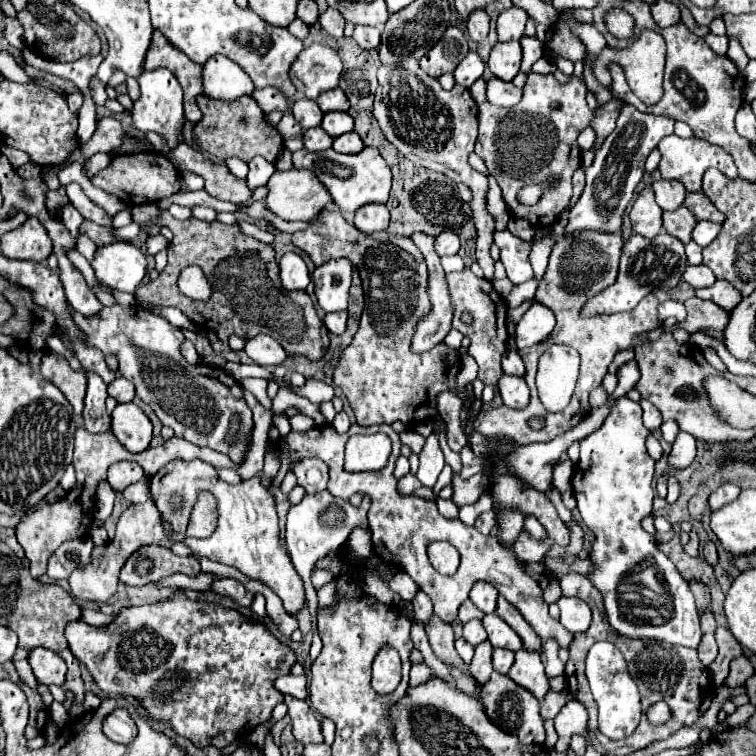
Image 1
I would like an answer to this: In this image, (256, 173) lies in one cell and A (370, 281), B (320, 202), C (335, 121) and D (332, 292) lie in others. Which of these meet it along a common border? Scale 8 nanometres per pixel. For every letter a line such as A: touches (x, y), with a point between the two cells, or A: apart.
A: apart
B: touches (270, 177)
C: apart
D: apart

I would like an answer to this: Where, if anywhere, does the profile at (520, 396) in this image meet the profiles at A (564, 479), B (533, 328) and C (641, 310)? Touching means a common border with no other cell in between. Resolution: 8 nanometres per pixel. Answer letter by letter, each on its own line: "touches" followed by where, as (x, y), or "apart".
A: apart
B: apart
C: touches (529, 397)

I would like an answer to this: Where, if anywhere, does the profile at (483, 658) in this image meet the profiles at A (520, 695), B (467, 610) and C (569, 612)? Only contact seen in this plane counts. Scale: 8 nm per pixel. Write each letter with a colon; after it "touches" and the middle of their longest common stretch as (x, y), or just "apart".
A: touches (489, 678)
B: apart
C: apart

